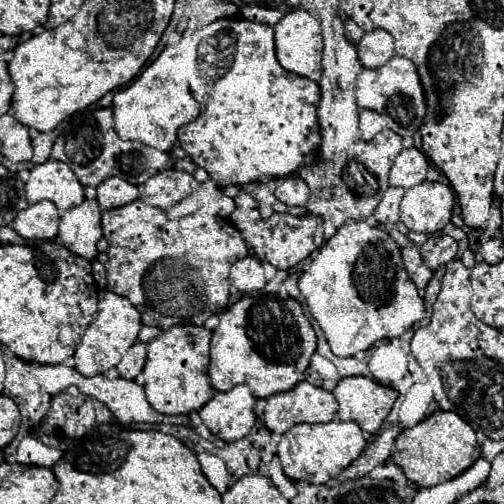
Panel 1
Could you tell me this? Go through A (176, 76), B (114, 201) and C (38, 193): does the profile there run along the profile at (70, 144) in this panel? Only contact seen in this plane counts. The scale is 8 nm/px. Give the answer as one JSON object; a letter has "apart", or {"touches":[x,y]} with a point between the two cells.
{"A":{"touches":[131,139]},"B":{"touches":[120,179]},"C":{"touches":[71,168]}}

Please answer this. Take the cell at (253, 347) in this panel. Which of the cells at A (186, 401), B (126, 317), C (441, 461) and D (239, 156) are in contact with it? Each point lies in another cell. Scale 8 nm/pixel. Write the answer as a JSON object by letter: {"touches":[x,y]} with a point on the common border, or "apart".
{"A":{"touches":[208,363]},"B":"apart","C":"apart","D":"apart"}

